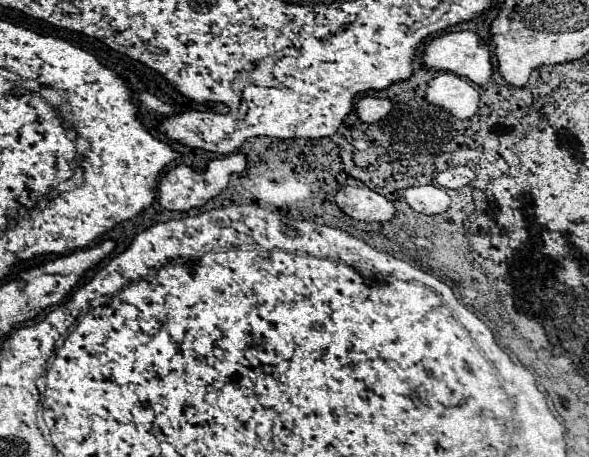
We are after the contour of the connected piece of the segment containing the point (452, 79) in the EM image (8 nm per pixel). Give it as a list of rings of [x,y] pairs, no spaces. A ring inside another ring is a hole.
[[[442,72],[429,83],[426,100],[460,120],[474,116],[480,108],[480,94],[472,82],[452,72]]]

